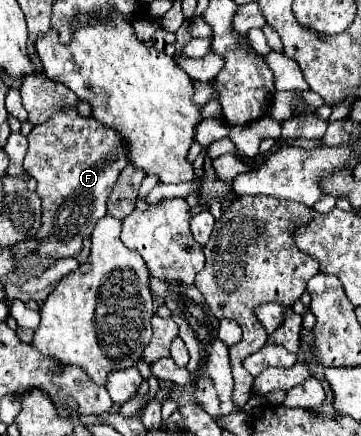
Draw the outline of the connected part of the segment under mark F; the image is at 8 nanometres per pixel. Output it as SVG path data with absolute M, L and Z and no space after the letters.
M76 108L56 112L48 122L34 126L34 130L28 134L28 142L30 146L24 158L24 170L28 170L38 180L36 192L42 198L42 226L34 236L38 244L34 256L50 256L54 260L76 256L82 250L84 236L90 236L94 224L106 214L106 200L112 192L112 186L120 170L128 166L124 142L114 130L104 128L94 118L78 116Z

